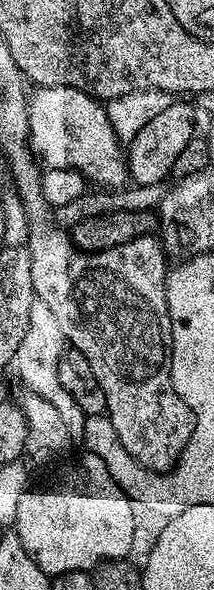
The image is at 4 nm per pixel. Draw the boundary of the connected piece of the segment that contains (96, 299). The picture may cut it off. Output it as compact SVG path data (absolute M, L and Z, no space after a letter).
M33 229L29 232L27 246L29 256L31 257L33 294L36 298L43 301L43 305L47 305L47 309L51 309L51 314L55 317L55 321L59 321L59 329L63 329L66 344L72 350L83 353L83 357L87 357L87 365L91 369L91 373L95 373L95 381L99 381L99 389L103 389L107 416L115 427L115 431L118 433L123 447L127 449L127 453L143 466L149 467L156 473L164 473L170 467L177 464L177 459L183 453L183 449L193 432L193 421L195 418L193 410L175 393L173 382L169 376L171 325L169 324L169 310L167 309L167 297L165 296L165 276L167 274L167 266L165 267L166 252L163 250L162 244L153 235L144 235L138 239L133 239L133 247L126 247L125 245L125 259L121 259L121 255L105 255L102 251L93 252L97 256L97 259L81 259L81 251L78 251L73 246L72 238L64 230L52 230L37 231L37 229Z

